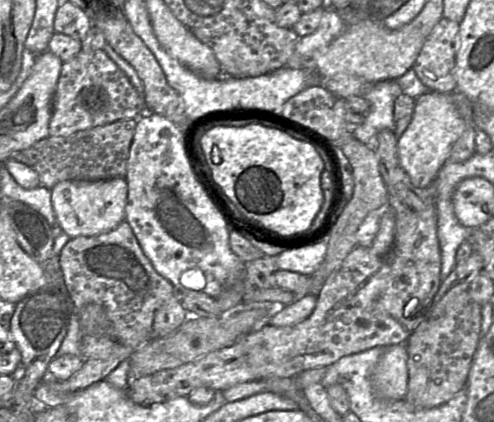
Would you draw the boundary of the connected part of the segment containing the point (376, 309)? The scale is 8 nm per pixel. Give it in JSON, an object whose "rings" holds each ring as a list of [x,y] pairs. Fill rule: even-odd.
{"rings":[[[433,203],[423,211],[413,211],[412,216],[407,215],[407,233],[395,232],[392,249],[386,255],[378,256],[371,250],[370,247],[362,247],[357,245],[348,254],[341,266],[327,278],[323,287],[317,295],[317,302],[313,312],[302,322],[299,322],[292,326],[281,327],[273,326],[270,323],[267,323],[243,335],[236,343],[229,347],[210,352],[192,362],[183,364],[179,367],[161,370],[151,375],[140,377],[136,381],[134,381],[133,384],[127,387],[127,394],[133,402],[140,405],[162,403],[178,397],[187,397],[194,389],[198,387],[208,387],[216,391],[223,391],[233,385],[243,382],[265,380],[275,377],[295,377],[308,369],[323,366],[327,367],[338,361],[340,358],[350,354],[365,351],[374,347],[389,347],[394,344],[405,343],[414,332],[414,330],[418,327],[418,325],[427,317],[427,313],[430,309],[434,296],[436,295],[443,281],[441,278],[441,265],[441,252],[438,240],[438,212],[436,203]]]}

